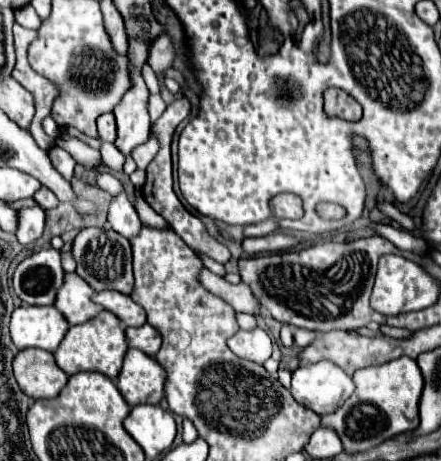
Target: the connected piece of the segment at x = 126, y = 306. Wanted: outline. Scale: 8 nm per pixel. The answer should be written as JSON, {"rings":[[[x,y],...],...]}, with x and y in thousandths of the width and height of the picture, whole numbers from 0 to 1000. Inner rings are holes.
{"rings":[[[227,631],[209,644],[213,657],[231,662],[240,675],[254,675],[286,709],[317,709],[331,701],[327,670],[299,653],[295,640],[277,640],[268,631]]]}

